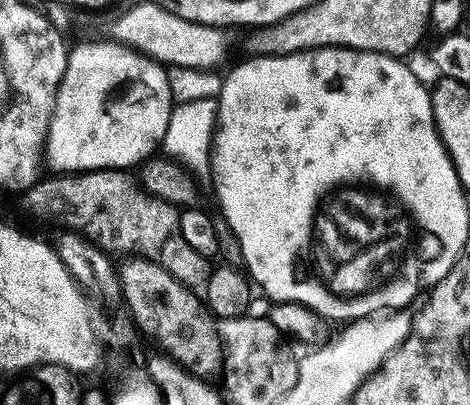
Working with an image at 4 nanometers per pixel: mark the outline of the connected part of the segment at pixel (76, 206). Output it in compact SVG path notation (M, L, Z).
M105 169L103 171L81 171L79 173L60 173L56 179L41 178L35 185L23 192L22 199L32 211L37 211L44 219L57 219L67 230L79 233L87 242L105 253L119 257L136 256L159 263L180 283L196 289L208 282L209 260L202 253L195 252L179 231L181 212L160 195L138 182L135 174L124 169Z

